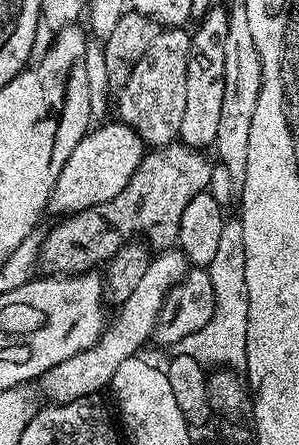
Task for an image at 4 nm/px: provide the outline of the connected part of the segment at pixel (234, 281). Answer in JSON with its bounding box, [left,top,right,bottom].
[175,219,247,369]

